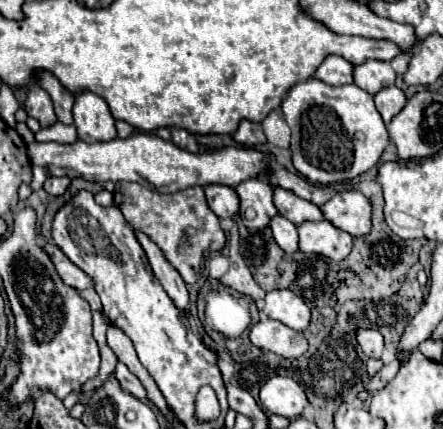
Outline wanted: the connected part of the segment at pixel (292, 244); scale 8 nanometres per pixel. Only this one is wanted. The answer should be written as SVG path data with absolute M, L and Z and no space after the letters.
M276 215L276 217L270 219L270 229L272 229L272 235L274 235L280 249L284 249L286 253L296 253L298 251L298 233L296 233L294 223Z

